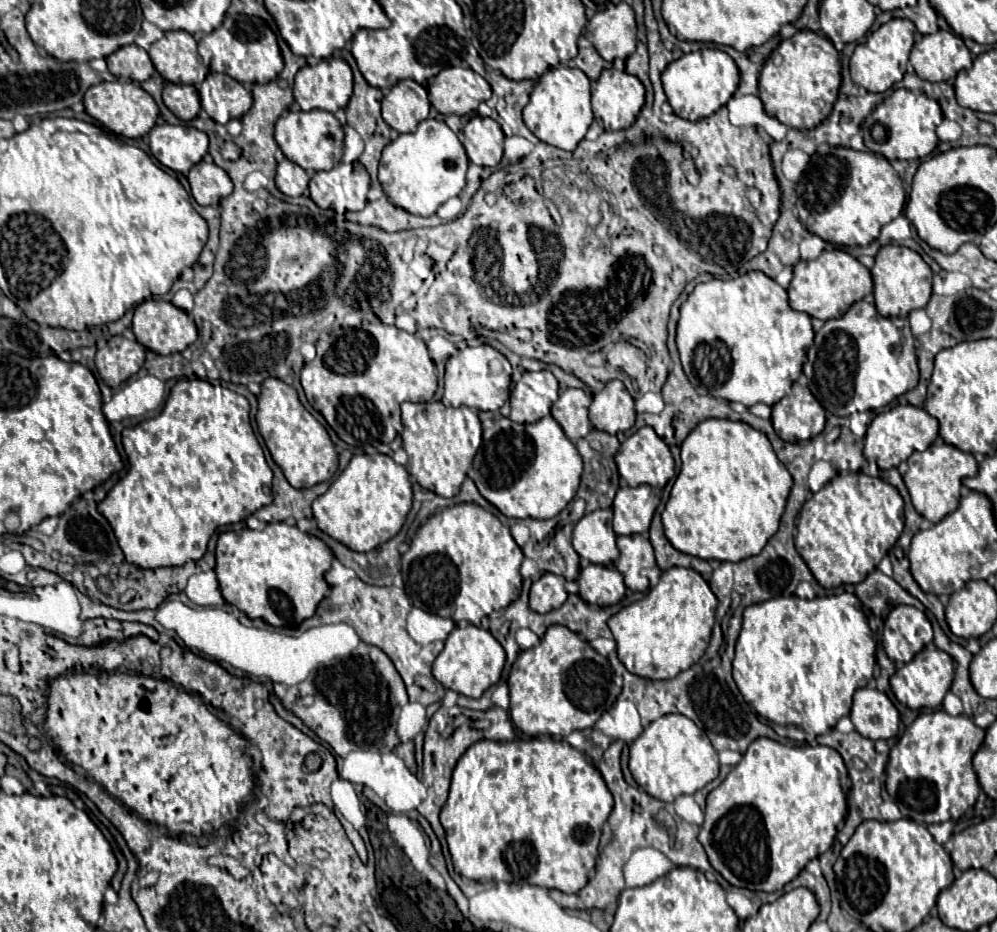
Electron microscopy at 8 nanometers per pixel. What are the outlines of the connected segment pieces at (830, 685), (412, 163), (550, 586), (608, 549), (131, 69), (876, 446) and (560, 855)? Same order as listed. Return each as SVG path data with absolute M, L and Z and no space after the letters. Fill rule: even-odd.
M853 593L815 599L801 599L797 595L775 597L749 605L743 613L743 629L739 633L733 659L733 677L743 699L753 705L757 715L781 737L813 741L813 737L831 731L841 717L849 715L853 693L869 683L873 671L875 641L863 615L861 601Z
M425 119L413 133L399 135L383 149L379 163L379 181L387 189L387 197L393 205L429 217L447 199L457 197L465 187L467 153L457 135L445 125L445 121ZM449 163L449 165L447 165Z
M543 573L537 579L529 593L529 607L537 613L549 613L551 609L559 609L567 601L565 579L553 573Z
M595 509L579 519L573 529L573 549L579 557L595 565L613 565L619 559L619 549L615 545L617 535L611 529L611 519L611 509Z
M137 45L119 47L115 53L107 57L107 65L115 77L123 77L129 81L139 81L139 83L147 81L155 73L155 67L147 51Z
M899 405L885 413L879 413L867 429L865 445L867 445L867 460L874 461L879 469L893 469L899 463L907 461L911 453L927 449L939 433L939 421L931 417L927 411L913 405Z
M542 735L542 739L529 739L529 741L477 741L473 743L457 761L453 779L451 779L451 789L445 807L441 809L441 825L445 829L447 837L447 847L451 853L451 861L455 867L455 873L475 879L475 881L507 881L507 883L529 883L529 885L539 885L545 889L559 889L563 893L577 893L583 889L587 883L587 873L595 867L595 859L599 853L599 839L601 839L601 829L609 819L611 813L611 791L607 789L601 773L597 767L593 767L585 755L577 749L573 749L565 740L555 739L549 735Z

